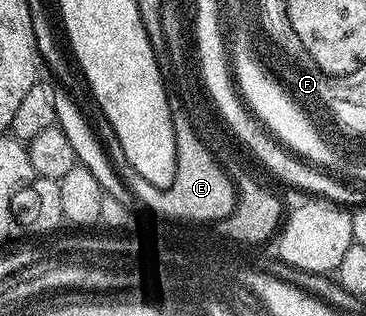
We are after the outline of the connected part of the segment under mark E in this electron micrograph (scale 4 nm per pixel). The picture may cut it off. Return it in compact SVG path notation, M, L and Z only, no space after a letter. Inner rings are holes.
M180 108L171 115L175 133L175 179L162 191L158 207L167 214L186 215L192 218L217 218L235 208L236 191L232 175L223 171L212 149L202 142L195 131L192 115Z

